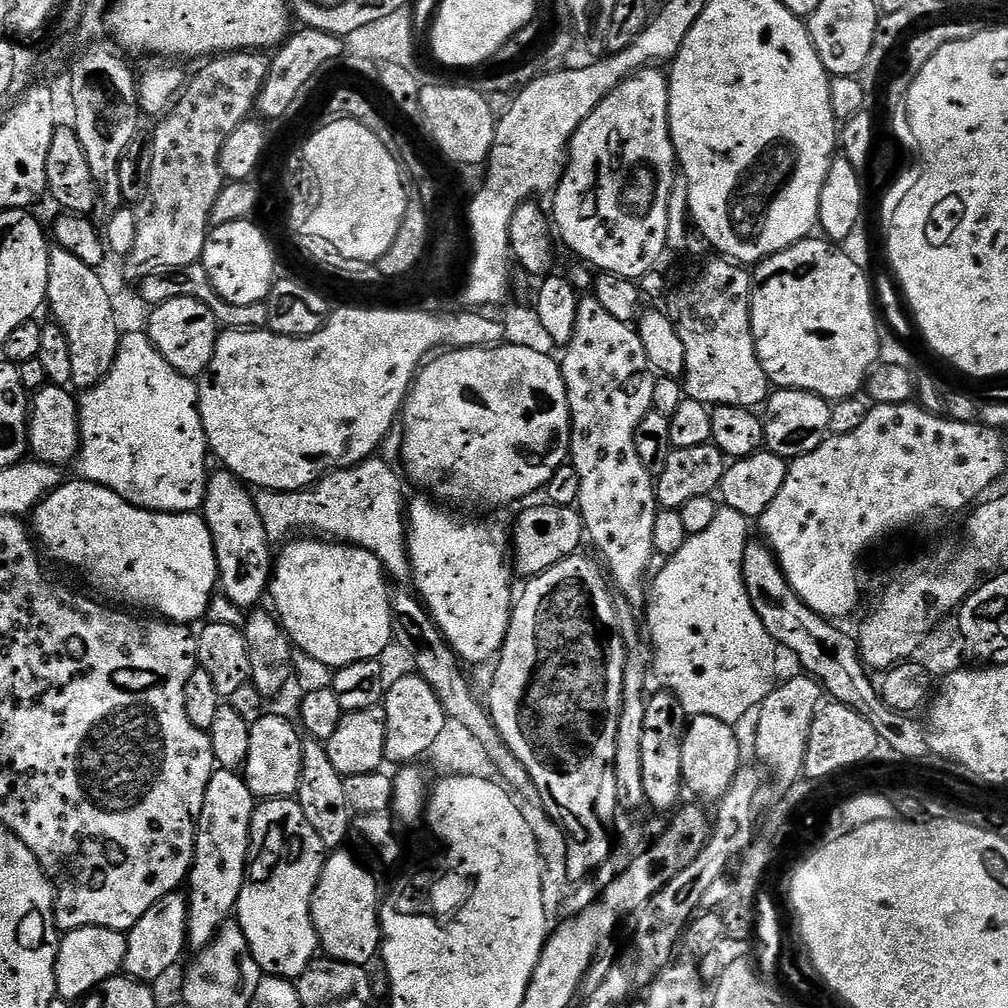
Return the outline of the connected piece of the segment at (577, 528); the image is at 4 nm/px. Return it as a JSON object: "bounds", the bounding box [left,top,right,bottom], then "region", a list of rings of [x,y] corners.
{"bounds":[512,504,585,578],"region":[[[549,504],[530,507],[522,511],[512,525],[512,562],[515,573],[531,578],[545,572],[550,566],[575,555],[585,538],[584,522],[575,507],[554,507]]]}

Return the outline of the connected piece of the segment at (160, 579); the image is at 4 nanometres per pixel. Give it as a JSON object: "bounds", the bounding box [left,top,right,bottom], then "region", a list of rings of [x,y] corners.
{"bounds":[30,478,218,625],"region":[[[73,478],[69,484],[53,487],[52,491],[36,505],[30,516],[30,528],[34,533],[35,539],[38,541],[39,547],[45,553],[49,552],[54,559],[60,564],[65,564],[68,568],[77,568],[82,575],[88,576],[88,580],[105,596],[103,599],[117,600],[117,605],[128,606],[124,604],[133,604],[136,608],[152,607],[157,617],[163,618],[168,622],[177,624],[191,625],[192,620],[203,621],[206,617],[208,607],[214,597],[214,593],[218,588],[218,573],[216,570],[216,555],[214,554],[214,542],[212,535],[208,529],[208,524],[204,521],[200,512],[151,512],[145,508],[134,506],[130,502],[126,502],[126,498],[122,498],[118,494],[114,494],[114,490],[110,490],[106,486],[98,486],[89,480]]]}

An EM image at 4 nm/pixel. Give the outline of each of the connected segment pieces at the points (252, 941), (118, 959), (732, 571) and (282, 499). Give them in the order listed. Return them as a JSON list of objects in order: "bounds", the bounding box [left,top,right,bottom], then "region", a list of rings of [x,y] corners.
[{"bounds":[234,799,326,982],"region":[[[295,799],[266,800],[257,803],[250,826],[250,846],[248,847],[248,870],[244,873],[244,885],[234,909],[235,919],[242,934],[246,934],[248,948],[254,962],[258,962],[264,976],[280,976],[293,982],[317,959],[320,939],[312,921],[312,895],[320,872],[324,868],[326,849],[322,838],[314,834],[314,826],[306,822]]]},{"bounds":[56,928,128,1002],"region":[[[79,928],[63,933],[56,955],[56,995],[61,1000],[75,1002],[91,988],[99,989],[112,976],[121,975],[128,938],[125,933],[105,928]]]},{"bounds":[646,507,778,725],"region":[[[719,507],[714,519],[708,525],[708,528],[702,530],[700,534],[689,536],[683,543],[681,550],[670,556],[663,564],[662,570],[657,574],[651,588],[648,590],[646,600],[646,609],[648,608],[648,628],[646,624],[646,634],[650,645],[652,655],[652,674],[653,677],[661,683],[663,689],[675,694],[679,704],[682,706],[687,717],[712,717],[720,722],[726,722],[730,725],[737,725],[742,718],[749,716],[760,706],[761,702],[772,692],[776,685],[776,652],[778,646],[772,635],[762,626],[761,619],[758,618],[753,604],[749,600],[748,591],[745,590],[742,578],[742,564],[745,548],[748,543],[748,524],[749,517],[739,514],[736,510],[730,510],[726,507]]]},{"bounds":[254,459,412,581],"region":[[[376,459],[363,460],[352,468],[338,468],[298,492],[257,491],[254,496],[256,509],[262,518],[262,526],[266,526],[269,541],[284,542],[297,534],[319,534],[333,542],[355,544],[357,548],[365,548],[367,552],[373,552],[379,558],[385,573],[393,581],[407,581],[412,575],[412,567],[408,557],[406,495],[404,496],[404,488],[400,485],[401,473],[399,471],[396,473],[386,461]]]}]

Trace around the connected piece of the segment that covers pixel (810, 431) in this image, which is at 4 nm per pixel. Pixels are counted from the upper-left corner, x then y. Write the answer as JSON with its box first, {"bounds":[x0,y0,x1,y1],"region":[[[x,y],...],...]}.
{"bounds":[762,388,831,462],"region":[[[776,388],[762,405],[763,447],[789,462],[818,450],[818,446],[822,446],[822,442],[830,435],[828,427],[831,409],[829,401],[813,392],[797,388]]]}

